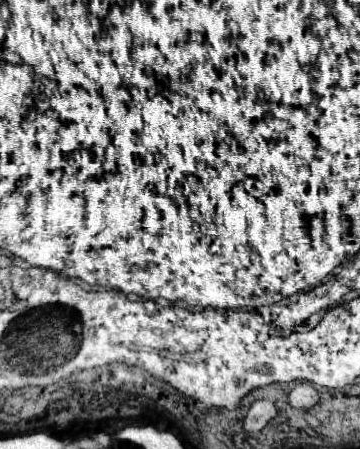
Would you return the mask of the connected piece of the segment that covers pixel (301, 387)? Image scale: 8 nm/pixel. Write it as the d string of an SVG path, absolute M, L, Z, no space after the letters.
M308 382L296 384L296 386L290 390L290 394L288 394L288 404L290 404L292 408L310 410L312 406L318 404L318 400L320 400L320 396L318 396L316 388L314 388L312 384L308 384Z

